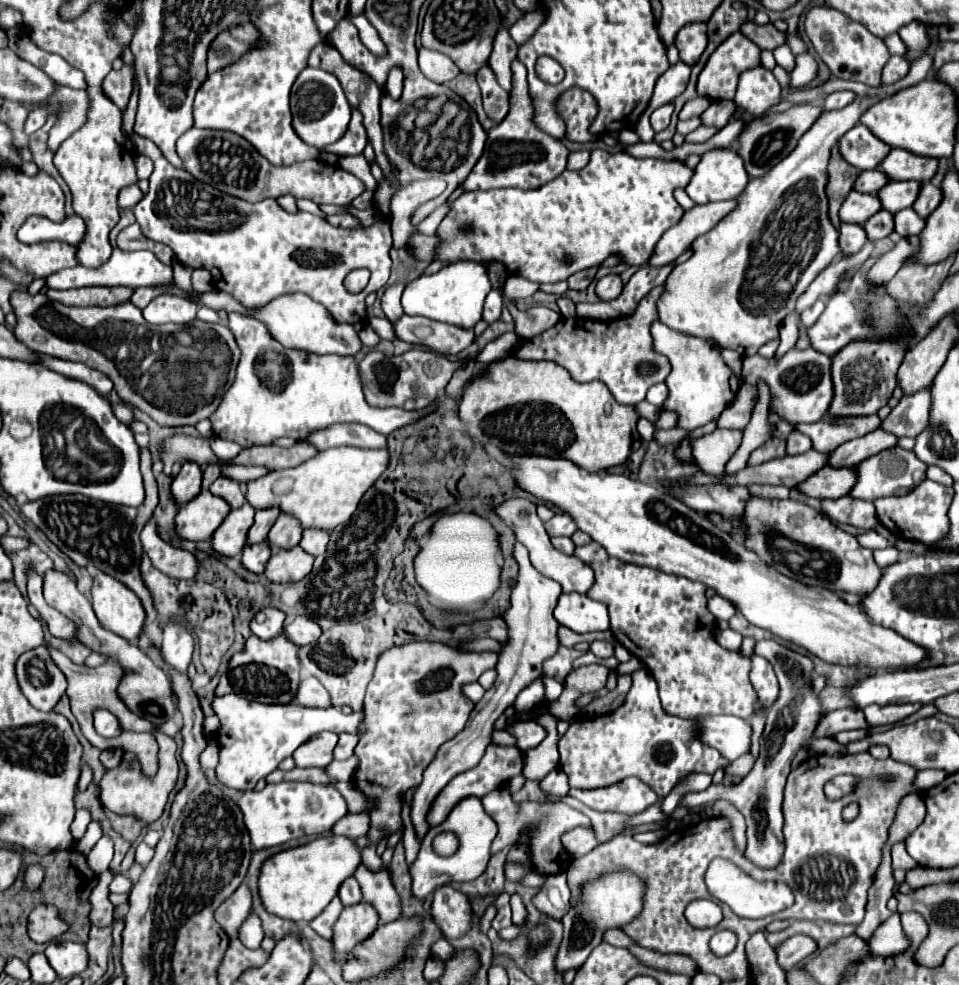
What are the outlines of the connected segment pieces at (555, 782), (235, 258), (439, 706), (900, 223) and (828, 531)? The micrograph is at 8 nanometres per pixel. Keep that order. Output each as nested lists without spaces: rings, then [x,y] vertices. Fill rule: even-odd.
[[[554,769],[550,771],[542,781],[540,787],[544,793],[552,793],[552,795],[568,795],[568,777],[566,773],[562,773],[562,769]]]
[[[132,135],[134,149],[154,161],[154,173],[150,175],[150,191],[134,207],[136,221],[142,233],[158,243],[168,245],[182,265],[194,269],[202,267],[212,273],[216,289],[238,297],[244,305],[264,305],[272,297],[282,293],[306,293],[314,301],[322,303],[336,321],[350,325],[366,319],[364,299],[368,293],[378,291],[390,277],[390,221],[380,219],[372,227],[332,227],[324,217],[296,211],[284,211],[276,199],[264,199],[260,203],[246,203],[238,197],[222,193],[202,181],[196,181],[184,169],[170,167],[160,149],[138,135]],[[174,215],[174,225],[170,223]],[[176,215],[236,215],[236,223],[220,229],[192,229],[184,217]],[[354,269],[368,269],[370,283],[364,291],[352,295],[344,291],[344,277]]]
[[[414,641],[406,643],[400,647],[388,649],[388,653],[382,653],[376,665],[374,679],[368,685],[366,699],[364,699],[364,709],[366,709],[366,725],[362,725],[362,737],[356,745],[356,755],[360,759],[360,765],[354,773],[354,785],[360,789],[366,797],[376,799],[378,807],[370,811],[370,849],[362,849],[362,861],[366,869],[370,871],[382,871],[384,863],[380,855],[376,853],[376,843],[386,835],[394,833],[402,827],[400,819],[400,803],[402,795],[410,787],[418,787],[422,781],[422,773],[426,765],[434,759],[434,753],[438,747],[452,737],[456,737],[468,721],[468,715],[474,707],[474,703],[462,693],[462,687],[466,683],[478,681],[478,677],[486,669],[494,669],[498,663],[498,653],[496,651],[482,651],[482,653],[464,653],[456,647],[444,645],[444,643],[430,643],[430,641]]]
[[[902,209],[898,215],[894,215],[894,223],[896,223],[896,233],[900,233],[902,237],[910,237],[910,235],[918,235],[926,221],[912,209]]]
[[[750,495],[742,521],[746,525],[746,549],[754,551],[766,565],[804,585],[818,585],[832,591],[866,595],[880,581],[880,567],[874,565],[872,551],[862,547],[854,535],[834,525],[814,507],[792,499],[762,499]]]

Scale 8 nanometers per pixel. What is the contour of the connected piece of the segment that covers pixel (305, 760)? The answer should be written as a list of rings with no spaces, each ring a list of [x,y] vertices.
[[[320,733],[318,737],[312,737],[310,741],[302,743],[294,751],[294,761],[298,767],[328,767],[332,757],[332,749],[336,747],[338,735],[334,733]]]

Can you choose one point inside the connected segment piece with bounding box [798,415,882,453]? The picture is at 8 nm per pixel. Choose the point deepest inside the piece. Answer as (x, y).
(826, 435)

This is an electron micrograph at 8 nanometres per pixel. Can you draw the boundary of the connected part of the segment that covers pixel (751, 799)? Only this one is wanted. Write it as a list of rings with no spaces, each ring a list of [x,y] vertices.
[[[772,639],[758,641],[754,647],[756,655],[766,657],[776,671],[778,683],[780,683],[780,697],[774,701],[774,705],[768,709],[766,715],[766,727],[760,737],[760,755],[754,765],[754,769],[744,777],[740,785],[734,787],[723,784],[711,784],[708,789],[702,792],[688,793],[682,801],[680,807],[700,807],[700,805],[711,805],[716,800],[727,799],[734,803],[734,807],[744,815],[746,819],[746,837],[748,837],[748,847],[746,855],[756,863],[766,869],[778,865],[782,859],[782,849],[784,849],[784,837],[782,837],[782,795],[784,795],[784,785],[786,777],[790,773],[790,765],[794,755],[800,751],[800,747],[808,747],[814,753],[830,753],[838,755],[844,753],[846,749],[826,737],[816,737],[814,731],[818,727],[818,721],[822,717],[822,703],[820,697],[814,693],[810,675],[814,671],[814,663],[810,657],[800,655]]]

